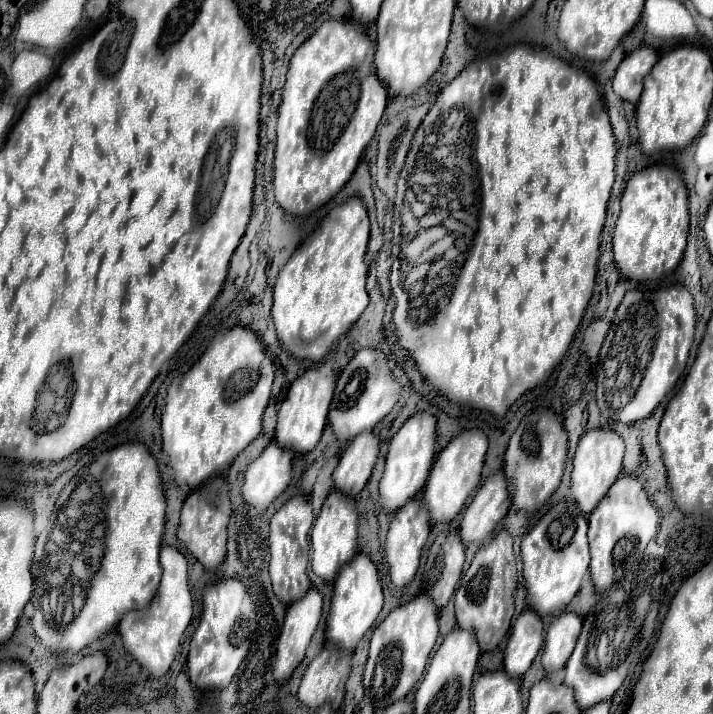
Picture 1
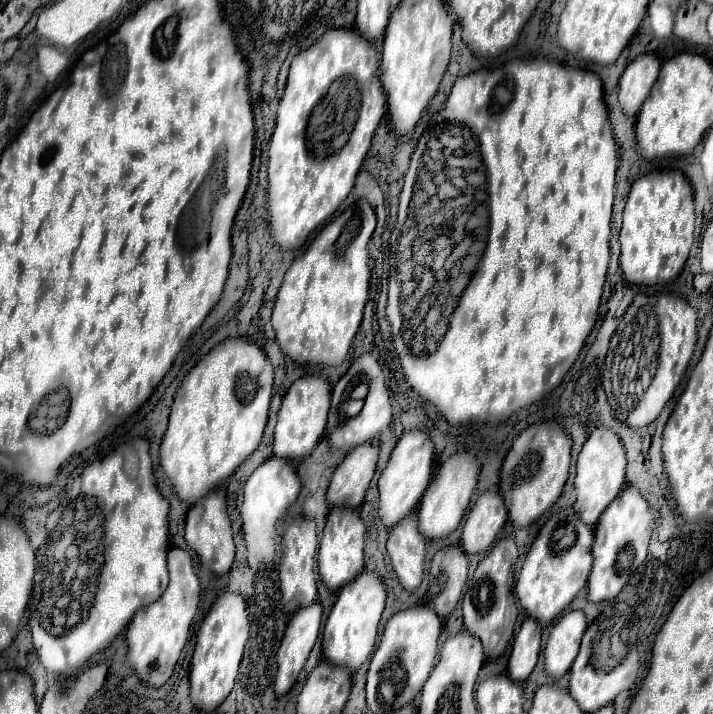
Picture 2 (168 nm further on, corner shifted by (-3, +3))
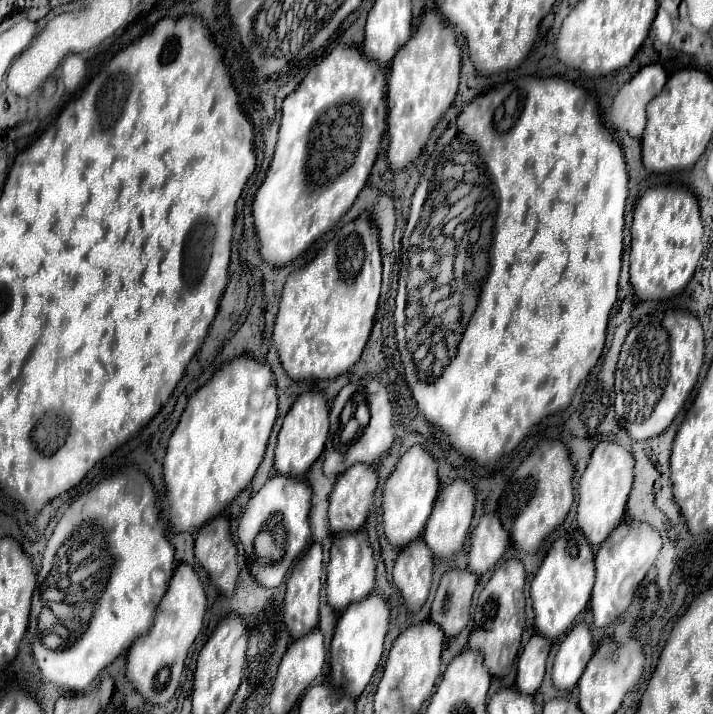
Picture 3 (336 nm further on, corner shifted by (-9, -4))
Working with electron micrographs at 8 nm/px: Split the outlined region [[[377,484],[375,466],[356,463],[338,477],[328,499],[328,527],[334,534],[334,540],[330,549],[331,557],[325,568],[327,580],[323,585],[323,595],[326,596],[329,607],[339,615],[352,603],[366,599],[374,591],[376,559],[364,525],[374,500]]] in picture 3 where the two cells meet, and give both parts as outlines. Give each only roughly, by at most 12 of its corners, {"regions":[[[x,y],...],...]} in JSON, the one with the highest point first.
{"regions":[[[356,463],[328,499],[332,534],[364,529],[377,484],[375,466]],[[364,529],[334,534],[323,585],[340,615],[374,591]]]}

